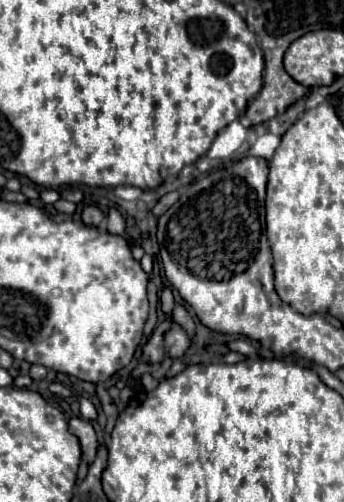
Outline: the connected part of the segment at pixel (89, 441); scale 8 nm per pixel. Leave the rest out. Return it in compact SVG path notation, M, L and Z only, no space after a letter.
M71 417L69 421L69 431L73 435L77 435L79 443L81 443L81 463L79 463L79 473L77 473L77 481L83 481L87 475L87 467L93 463L95 459L95 451L97 451L97 435L95 429L91 425L91 421L81 419L81 417Z

